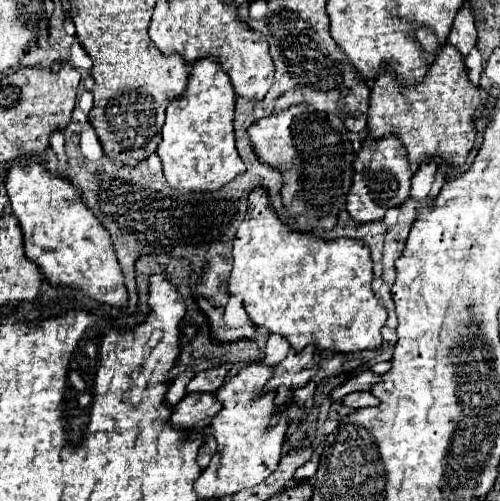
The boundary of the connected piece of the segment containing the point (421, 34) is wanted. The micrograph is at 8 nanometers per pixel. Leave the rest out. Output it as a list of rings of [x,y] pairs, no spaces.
[[[418,28],[416,36],[418,36],[418,40],[422,42],[422,46],[424,46],[428,52],[436,52],[436,50],[438,50],[438,48],[436,48],[436,46],[438,46],[438,40],[436,40],[436,36],[434,36],[432,32]]]

